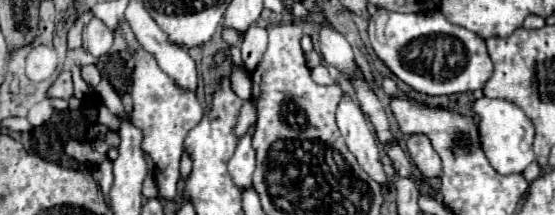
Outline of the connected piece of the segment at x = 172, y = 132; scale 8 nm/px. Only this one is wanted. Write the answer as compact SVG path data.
M126 21L120 23L120 29L126 35L126 41L130 43L130 49L134 53L134 75L132 85L129 86L130 97L134 103L134 109L130 113L132 123L142 131L144 151L150 155L150 159L156 163L156 183L162 197L172 199L176 195L178 179L180 179L180 155L184 151L184 139L192 127L196 127L204 115L202 105L198 103L196 95L190 91L182 91L156 63L154 55L148 51L142 51L138 47L136 39L132 37L132 31Z

